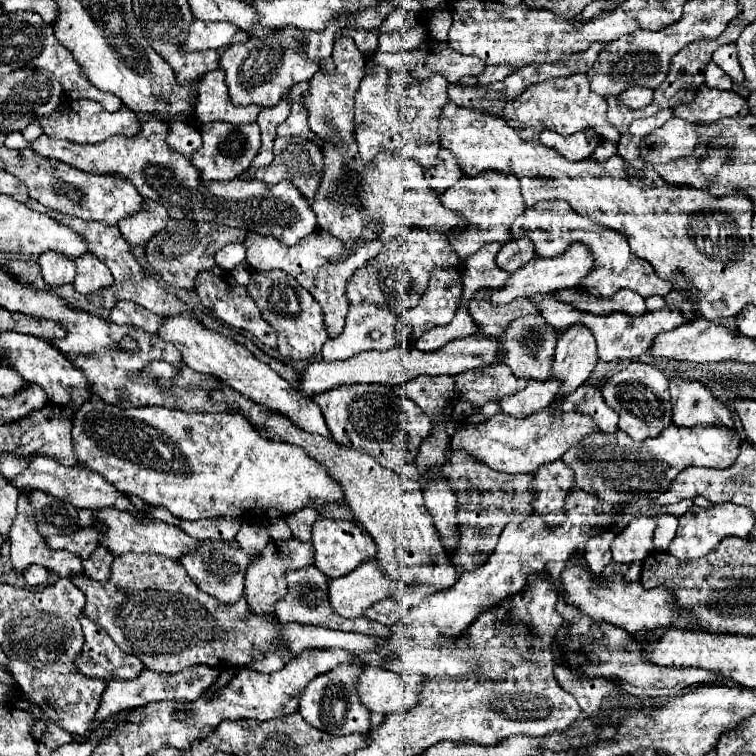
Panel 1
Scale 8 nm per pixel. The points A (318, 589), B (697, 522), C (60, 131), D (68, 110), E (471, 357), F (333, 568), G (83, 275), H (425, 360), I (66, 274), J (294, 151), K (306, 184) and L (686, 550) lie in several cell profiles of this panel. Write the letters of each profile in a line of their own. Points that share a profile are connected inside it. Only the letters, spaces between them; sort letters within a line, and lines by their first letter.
A
B L
C D
E H
F
G
I
J K

